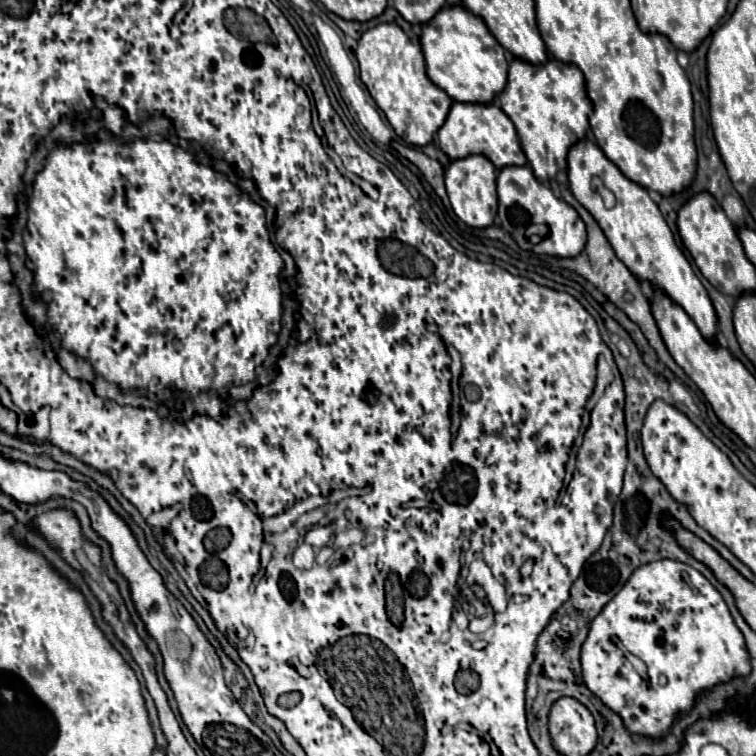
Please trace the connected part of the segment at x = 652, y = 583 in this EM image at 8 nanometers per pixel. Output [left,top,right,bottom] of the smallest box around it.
[581,559,751,737]

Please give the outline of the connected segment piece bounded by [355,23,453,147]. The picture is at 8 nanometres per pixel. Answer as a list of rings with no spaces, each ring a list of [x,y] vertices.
[[[379,23],[361,35],[355,57],[359,61],[361,81],[395,133],[409,145],[423,147],[431,143],[437,129],[443,125],[453,99],[427,77],[419,39],[411,39],[395,23]]]

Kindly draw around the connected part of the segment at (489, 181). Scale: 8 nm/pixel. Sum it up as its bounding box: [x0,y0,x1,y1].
[445,155,497,227]

